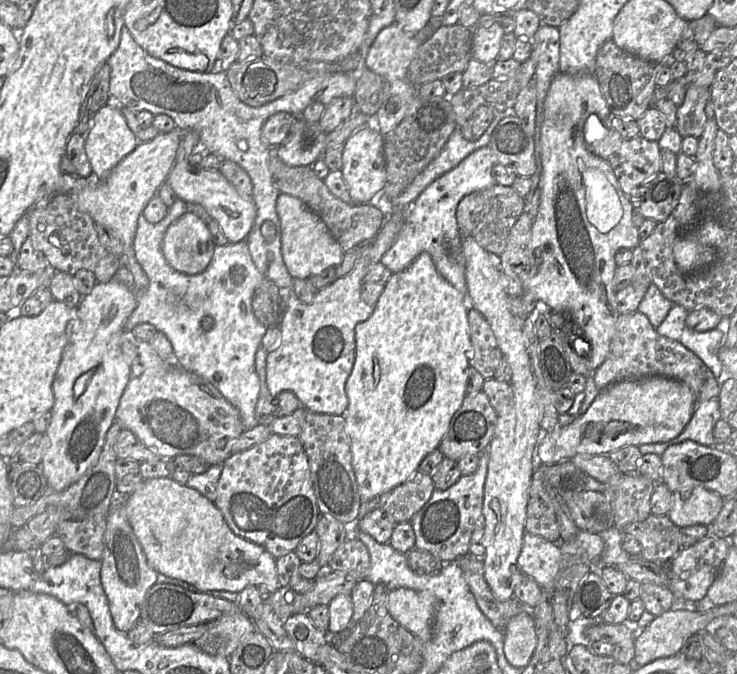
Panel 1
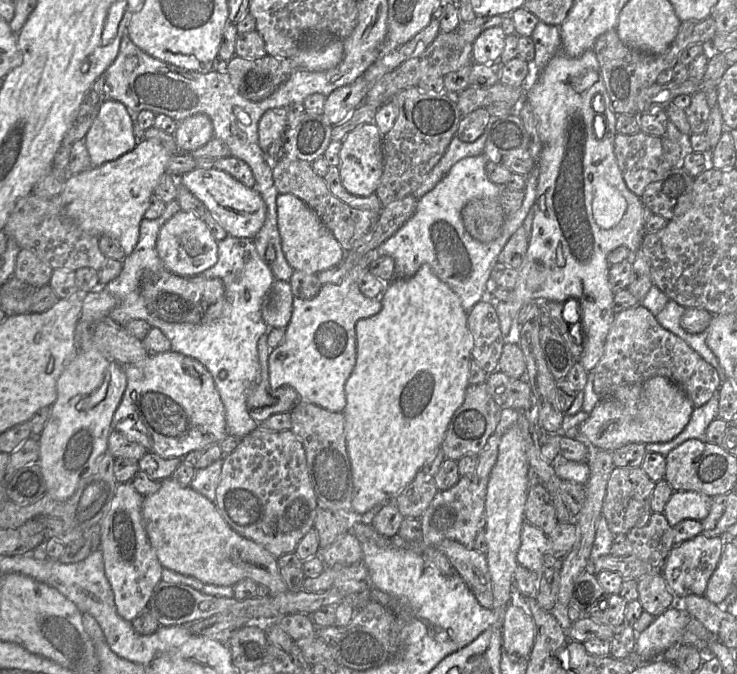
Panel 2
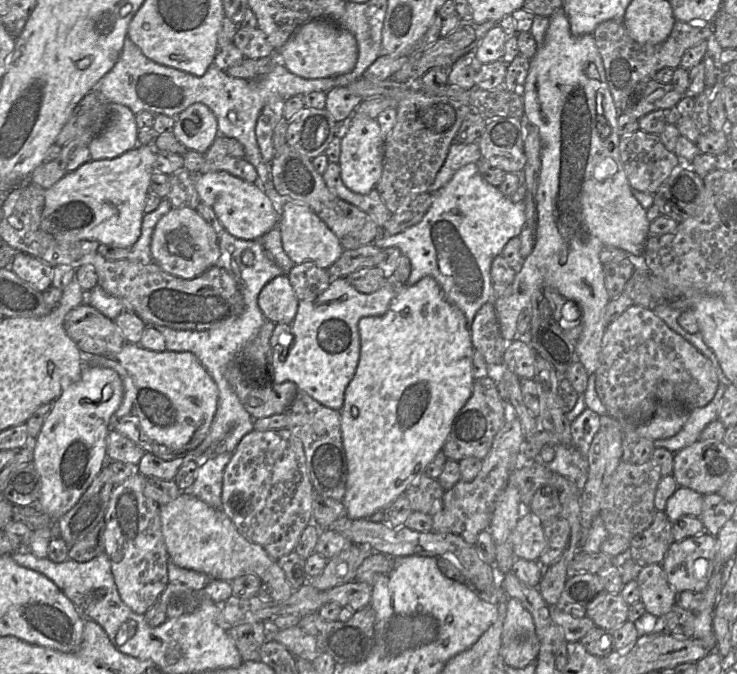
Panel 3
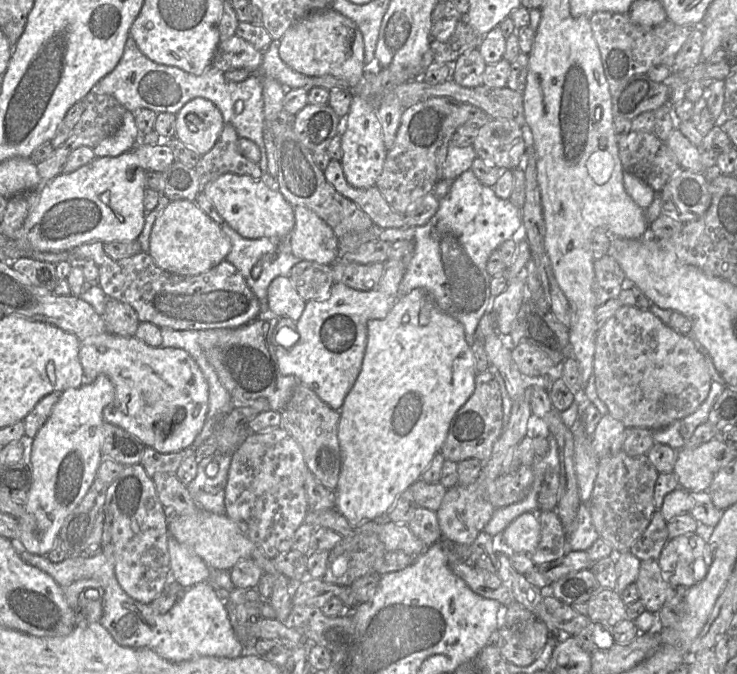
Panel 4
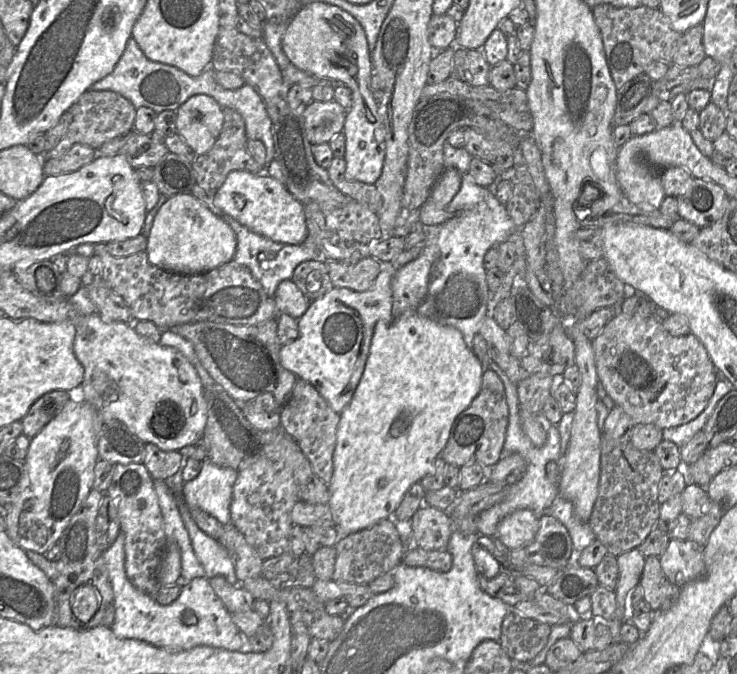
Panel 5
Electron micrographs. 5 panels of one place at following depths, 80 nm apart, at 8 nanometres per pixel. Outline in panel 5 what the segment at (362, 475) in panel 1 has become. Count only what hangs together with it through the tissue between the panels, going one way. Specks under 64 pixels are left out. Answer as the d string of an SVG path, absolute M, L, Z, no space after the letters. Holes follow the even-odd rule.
M408 310L392 322L379 320L374 328L369 356L361 380L354 392L350 403L340 415L337 429L337 443L334 451L334 471L328 490L330 497L327 505L332 513L334 527L339 537L358 532L388 518L399 506L403 496L409 488L419 483L426 476L435 460L440 457L450 435L451 427L460 413L467 409L479 394L482 384L484 368L474 352L466 345L462 333L452 326L441 325L429 318L419 315L416 311Z

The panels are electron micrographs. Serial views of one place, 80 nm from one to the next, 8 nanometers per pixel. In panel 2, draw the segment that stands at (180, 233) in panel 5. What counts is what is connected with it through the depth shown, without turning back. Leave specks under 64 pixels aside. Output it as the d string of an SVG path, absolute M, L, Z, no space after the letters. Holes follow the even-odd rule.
M181 210L161 227L156 241L156 250L166 270L182 277L193 277L201 275L217 262L217 244L202 219L193 212Z

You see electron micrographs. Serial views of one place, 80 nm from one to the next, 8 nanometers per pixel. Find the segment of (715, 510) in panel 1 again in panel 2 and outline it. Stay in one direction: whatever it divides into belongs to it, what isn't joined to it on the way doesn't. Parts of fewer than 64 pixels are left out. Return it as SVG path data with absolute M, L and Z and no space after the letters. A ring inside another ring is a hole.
M674 491L664 507L663 514L671 527L684 519L702 521L709 514L711 498L694 491Z

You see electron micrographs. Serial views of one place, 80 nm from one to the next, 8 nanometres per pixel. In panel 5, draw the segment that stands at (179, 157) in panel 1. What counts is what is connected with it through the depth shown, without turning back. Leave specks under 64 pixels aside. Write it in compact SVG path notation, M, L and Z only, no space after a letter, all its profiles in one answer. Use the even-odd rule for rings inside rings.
M193 95L176 110L176 133L196 155L208 152L224 123L224 109L211 96ZM243 170L230 172L222 186L215 191L214 203L250 231L275 242L300 245L307 238L304 204L268 174L254 174Z

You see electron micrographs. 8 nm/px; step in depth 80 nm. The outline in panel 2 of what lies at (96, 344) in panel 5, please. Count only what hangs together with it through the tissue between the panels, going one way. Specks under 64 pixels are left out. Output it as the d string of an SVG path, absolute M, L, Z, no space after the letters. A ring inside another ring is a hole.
M170 350L123 366L127 386L113 417L113 430L164 459L183 458L228 436L220 394L211 373L198 360Z

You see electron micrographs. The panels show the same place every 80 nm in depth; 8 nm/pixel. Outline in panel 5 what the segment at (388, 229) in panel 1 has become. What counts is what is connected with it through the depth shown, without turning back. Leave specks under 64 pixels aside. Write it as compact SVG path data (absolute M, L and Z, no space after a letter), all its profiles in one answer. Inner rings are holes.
M423 247L404 250L383 267L374 285L367 291L334 287L323 297L311 301L305 314L298 319L299 337L280 349L283 368L299 379L309 382L341 414L350 403L361 380L369 356L374 328L379 320L393 321L392 279L396 271L421 254Z

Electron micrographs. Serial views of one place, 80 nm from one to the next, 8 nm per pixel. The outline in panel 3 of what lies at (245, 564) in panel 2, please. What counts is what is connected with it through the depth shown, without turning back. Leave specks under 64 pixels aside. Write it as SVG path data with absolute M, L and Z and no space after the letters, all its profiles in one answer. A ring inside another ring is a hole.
M188 491L161 505L160 518L167 553L177 566L229 582L244 574L255 574L268 584L270 596L275 602L288 600L294 591L277 560L260 545L244 537L221 509L211 507Z

